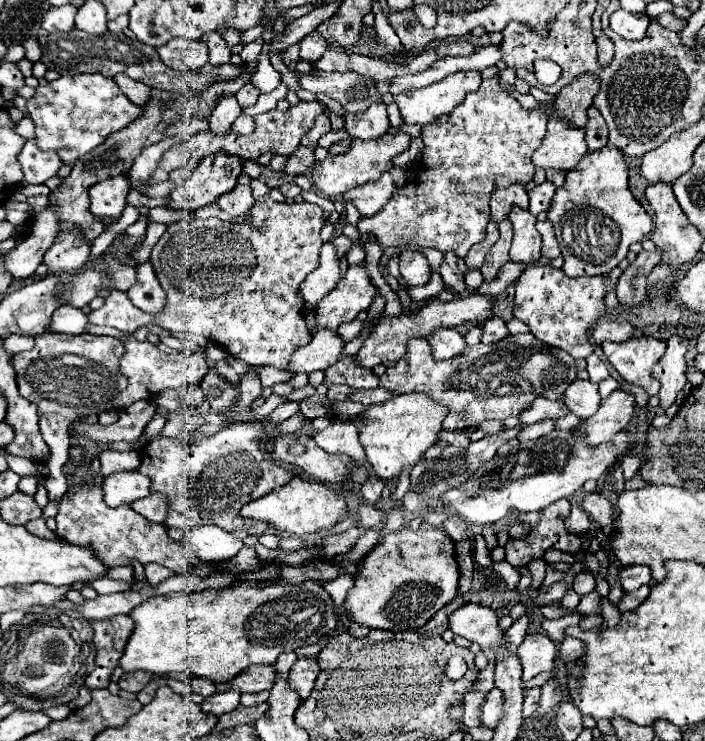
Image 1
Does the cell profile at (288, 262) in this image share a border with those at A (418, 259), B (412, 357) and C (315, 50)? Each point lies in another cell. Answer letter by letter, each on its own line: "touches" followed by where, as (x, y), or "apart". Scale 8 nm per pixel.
A: apart
B: apart
C: apart

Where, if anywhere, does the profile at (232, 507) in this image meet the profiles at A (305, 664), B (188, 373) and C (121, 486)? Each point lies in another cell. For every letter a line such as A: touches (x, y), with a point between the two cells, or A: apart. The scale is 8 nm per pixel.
A: apart
B: apart
C: touches (147, 477)

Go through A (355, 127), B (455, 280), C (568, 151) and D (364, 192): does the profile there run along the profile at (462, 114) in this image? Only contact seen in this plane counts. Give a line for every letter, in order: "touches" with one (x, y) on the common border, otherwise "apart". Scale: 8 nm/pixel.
A: apart
B: touches (453, 253)
C: touches (531, 108)
D: touches (383, 206)

